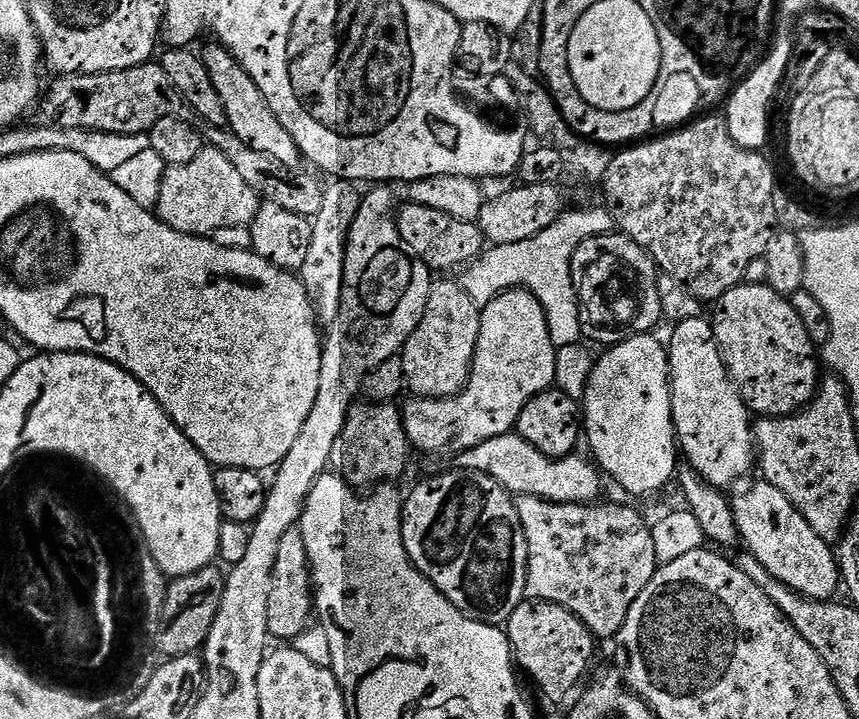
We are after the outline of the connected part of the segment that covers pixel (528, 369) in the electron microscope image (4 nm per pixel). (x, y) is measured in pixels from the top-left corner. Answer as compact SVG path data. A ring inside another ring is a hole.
M512 288L509 292L498 294L498 298L491 300L480 313L476 353L464 389L457 396L448 396L444 400L412 398L408 405L403 405L404 429L409 445L428 456L456 458L482 442L490 442L490 438L498 438L513 431L522 410L526 410L526 402L555 385L556 353L557 347L550 338L546 314L538 298L534 298L534 294L524 288Z

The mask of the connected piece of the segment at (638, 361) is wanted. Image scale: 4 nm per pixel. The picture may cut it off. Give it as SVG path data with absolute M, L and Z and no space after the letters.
M645 334L642 336L632 336L629 340L623 340L621 344L611 345L604 357L597 359L589 376L588 385L585 386L584 397L582 399L582 432L586 437L586 444L596 451L594 460L602 469L603 475L608 476L616 484L621 484L632 496L648 496L651 492L660 492L668 483L673 483L678 472L678 441L676 439L676 427L672 421L672 381L668 370L668 350L663 343L659 344L655 340L655 335Z

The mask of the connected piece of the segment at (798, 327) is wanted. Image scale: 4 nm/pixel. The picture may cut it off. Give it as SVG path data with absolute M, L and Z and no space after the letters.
M741 282L722 299L715 301L714 308L716 313L711 313L710 316L712 333L724 355L724 365L727 366L728 375L732 377L732 383L740 391L744 403L757 417L790 416L812 402L818 387L818 348L812 343L810 334L789 297L779 296L767 283L752 285Z

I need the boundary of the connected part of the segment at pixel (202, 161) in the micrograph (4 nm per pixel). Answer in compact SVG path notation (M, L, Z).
M211 146L201 147L194 162L165 167L160 193L154 207L166 226L187 236L208 238L224 227L251 225L261 206L259 194L234 170L230 158Z

